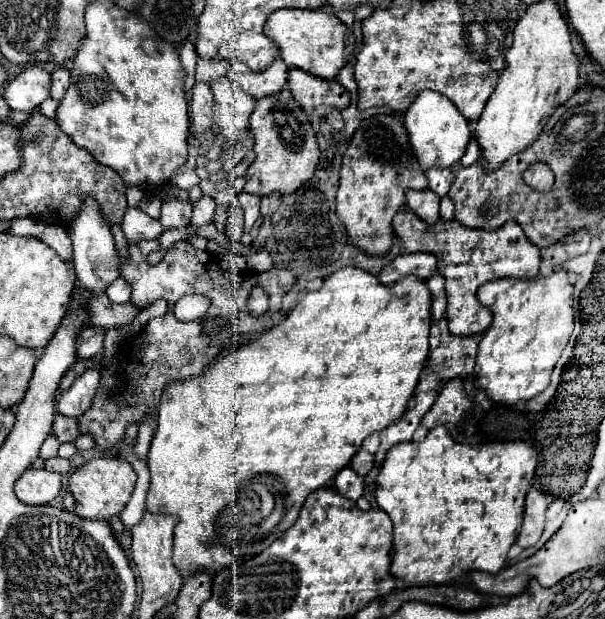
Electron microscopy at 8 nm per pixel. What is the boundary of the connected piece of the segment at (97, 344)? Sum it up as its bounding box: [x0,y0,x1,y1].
[75,328,105,358]

